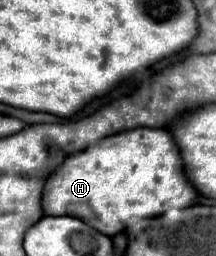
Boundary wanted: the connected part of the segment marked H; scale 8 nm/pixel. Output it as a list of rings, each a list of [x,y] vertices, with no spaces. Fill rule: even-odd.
[[[133,128],[101,138],[77,154],[69,154],[65,164],[49,176],[49,182],[45,182],[41,206],[47,216],[75,216],[93,226],[97,232],[115,236],[123,232],[125,222],[133,218],[151,218],[171,208],[189,208],[197,204],[197,196],[199,192],[187,182],[183,174],[183,162],[171,134],[165,128]]]

